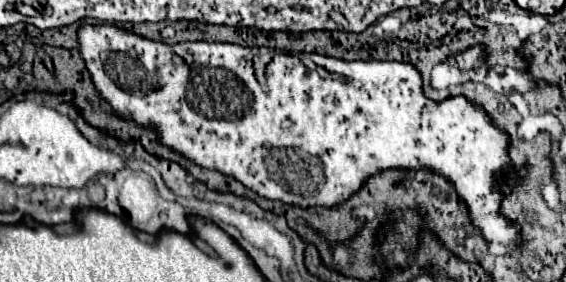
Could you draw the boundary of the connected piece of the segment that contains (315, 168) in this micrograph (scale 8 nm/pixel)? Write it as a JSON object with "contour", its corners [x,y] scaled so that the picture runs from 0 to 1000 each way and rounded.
{"contour":[[[145,89],[138,103],[138,152],[141,152],[141,188],[152,216],[152,238],[163,266],[163,287],[166,287],[170,316],[177,323],[180,351],[187,365],[194,365],[194,379],[201,387],[205,408],[212,408],[219,422],[233,422],[233,429],[240,429],[247,443],[258,443],[258,450],[272,450],[279,465],[283,507],[304,521],[307,535],[318,535],[322,550],[329,550],[332,564],[339,564],[353,592],[382,599],[396,621],[417,628],[438,670],[452,677],[456,691],[463,691],[470,706],[502,713],[502,720],[516,720],[516,727],[530,727],[530,734],[558,734],[558,727],[587,734],[594,720],[611,713],[643,649],[647,628],[654,628],[657,613],[664,613],[671,599],[686,599],[686,592],[700,592],[700,599],[756,592],[756,599],[767,599],[770,613],[792,628],[802,649],[802,663],[809,656],[813,699],[827,727],[834,791],[841,805],[848,805],[848,819],[852,819],[852,833],[862,862],[894,862],[901,876],[919,862],[915,812],[908,798],[901,798],[887,762],[880,762],[880,727],[883,727],[887,699],[876,677],[869,677],[869,656],[876,642],[876,613],[898,599],[898,550],[894,550],[898,486],[869,443],[869,429],[859,415],[855,394],[848,394],[841,372],[827,365],[820,344],[795,344],[781,365],[767,365],[767,358],[753,351],[746,337],[742,259],[721,223],[703,223],[703,216],[604,216],[604,209],[590,209],[590,202],[562,195],[562,188],[527,188],[527,195],[495,188],[470,230],[470,259],[466,259],[470,287],[456,287],[456,266],[449,252],[449,223],[445,223],[445,209],[438,209],[442,188],[435,188],[435,167],[424,167],[424,160],[413,160],[413,152],[385,152],[385,145],[378,145],[378,152],[339,145],[336,152],[332,145],[332,152],[293,160],[293,152],[258,138],[251,124],[240,124],[226,103],[212,103],[212,96],[201,96],[201,89]]]}

